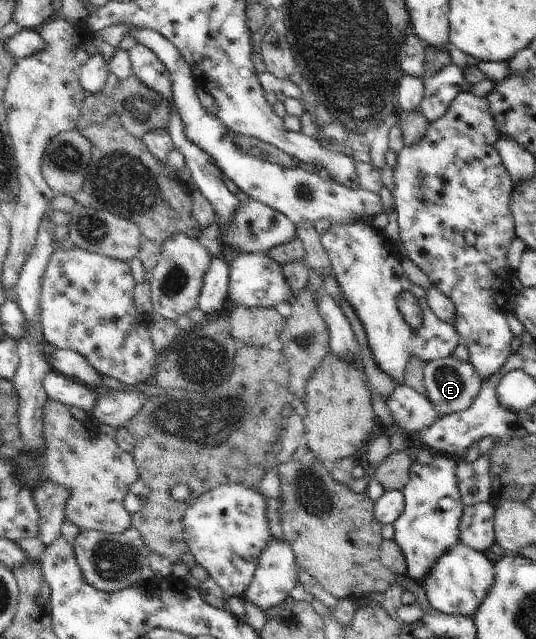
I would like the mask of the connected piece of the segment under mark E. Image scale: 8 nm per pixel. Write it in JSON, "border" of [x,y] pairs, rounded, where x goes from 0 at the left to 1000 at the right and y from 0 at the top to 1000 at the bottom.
{"border":[[[843,557],[806,563],[791,573],[797,623],[828,651],[873,640],[901,603],[884,573]]]}

